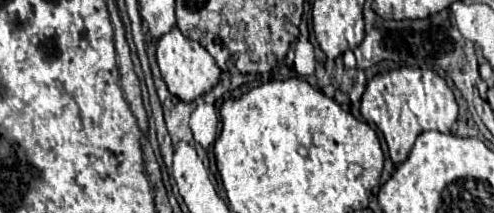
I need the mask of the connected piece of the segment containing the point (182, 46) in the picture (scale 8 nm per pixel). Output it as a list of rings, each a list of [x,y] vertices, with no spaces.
[[[174,26],[168,34],[164,34],[162,38],[158,38],[156,42],[156,60],[162,72],[162,78],[168,86],[168,90],[178,96],[184,102],[192,102],[198,96],[202,96],[204,92],[212,90],[220,78],[220,68],[214,62],[214,58],[208,54],[206,48],[202,48],[198,42],[186,38],[178,26]]]

